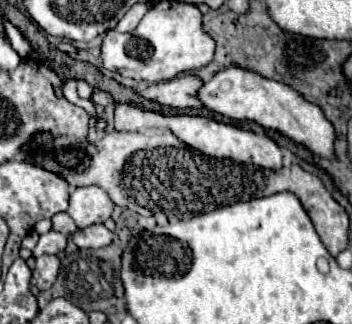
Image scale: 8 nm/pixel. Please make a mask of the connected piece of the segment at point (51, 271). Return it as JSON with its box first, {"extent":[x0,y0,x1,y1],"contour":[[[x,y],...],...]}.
{"extent":[35,254,61,292],"contour":[[[51,254],[39,256],[35,260],[35,272],[37,272],[37,284],[35,286],[41,292],[49,290],[55,284],[55,280],[57,280],[59,268],[61,268],[61,260],[57,256],[51,256]]]}

